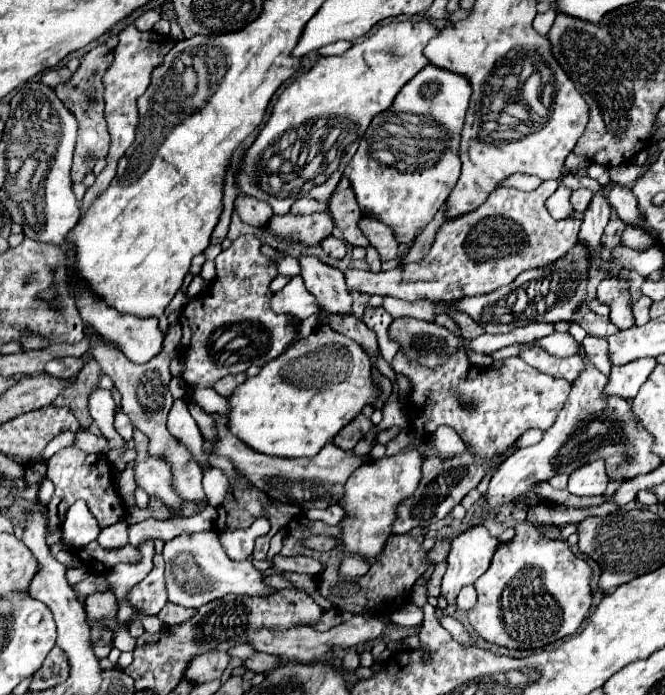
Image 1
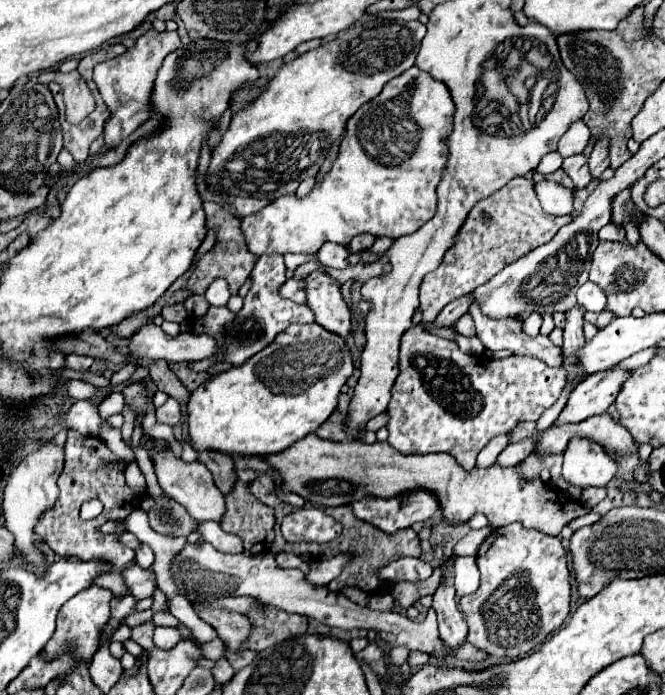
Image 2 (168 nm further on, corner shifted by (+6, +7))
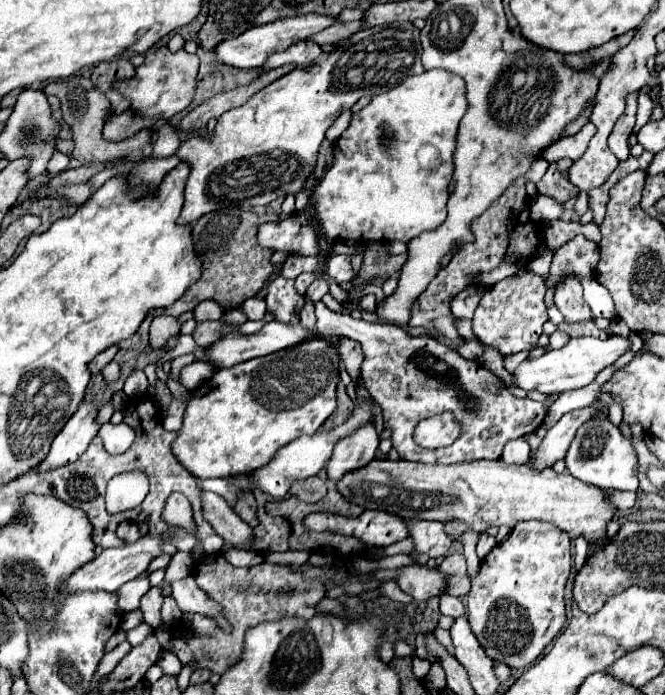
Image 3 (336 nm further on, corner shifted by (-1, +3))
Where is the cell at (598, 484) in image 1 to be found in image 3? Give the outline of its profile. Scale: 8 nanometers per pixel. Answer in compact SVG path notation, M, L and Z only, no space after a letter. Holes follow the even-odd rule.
M593 416L589 422L585 422L577 430L577 434L565 454L565 466L577 480L591 484L591 486L613 488L613 490L631 490L631 492L637 492L637 488L639 488L637 454L635 454L633 442L631 442L631 438L623 436L623 432L617 426L613 426L607 418Z

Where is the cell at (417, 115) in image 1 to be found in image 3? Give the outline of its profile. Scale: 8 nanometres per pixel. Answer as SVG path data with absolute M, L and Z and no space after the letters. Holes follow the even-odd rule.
M429 70L419 76L411 76L399 86L377 94L371 102L353 114L349 128L341 134L335 148L339 154L333 154L333 164L325 172L317 192L309 200L307 208L291 214L289 218L277 224L265 224L259 228L257 240L265 248L279 252L299 252L303 256L315 256L319 242L317 230L311 224L311 214L319 216L319 230L325 234L325 240L341 242L351 240L357 244L365 242L409 242L421 232L433 230L447 216L447 186L453 176L453 154L457 142L459 122L467 110L465 100L465 82L451 74L449 70Z

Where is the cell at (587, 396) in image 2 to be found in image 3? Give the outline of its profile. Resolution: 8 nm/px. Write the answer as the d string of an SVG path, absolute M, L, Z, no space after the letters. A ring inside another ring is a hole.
M595 400L587 408L567 412L553 428L549 428L549 432L543 438L543 442L539 444L539 448L531 450L529 466L535 470L545 470L545 468L551 468L557 460L563 460L567 446L571 444L571 438L575 436L575 430L583 422L587 422L587 418L597 414L597 406L599 406L599 400Z

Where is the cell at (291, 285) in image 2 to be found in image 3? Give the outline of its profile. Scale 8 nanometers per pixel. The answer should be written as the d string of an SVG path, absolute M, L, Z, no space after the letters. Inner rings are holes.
M323 278L315 280L315 282L309 286L309 290L307 290L307 294L311 296L313 302L319 302L327 292L329 292L329 284L327 284L327 280L323 280Z

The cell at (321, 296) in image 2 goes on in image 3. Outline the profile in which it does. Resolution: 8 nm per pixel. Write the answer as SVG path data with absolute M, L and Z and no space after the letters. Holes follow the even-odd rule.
M341 338L339 344L339 358L345 364L349 376L353 378L353 382L357 382L361 378L361 362L363 362L363 350L357 342L353 342L351 338Z

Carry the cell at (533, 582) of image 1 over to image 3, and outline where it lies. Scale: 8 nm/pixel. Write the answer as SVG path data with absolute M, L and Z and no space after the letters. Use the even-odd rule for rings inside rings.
M519 522L507 540L497 544L483 560L479 572L471 580L467 620L481 648L491 660L505 662L509 668L527 668L533 664L545 646L559 634L565 624L565 584L571 572L571 542L569 536L547 522Z

